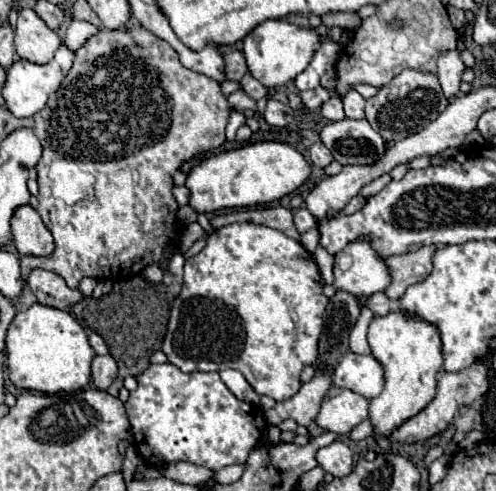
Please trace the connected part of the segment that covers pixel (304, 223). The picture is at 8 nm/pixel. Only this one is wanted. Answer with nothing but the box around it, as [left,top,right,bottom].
[294,207,318,233]

